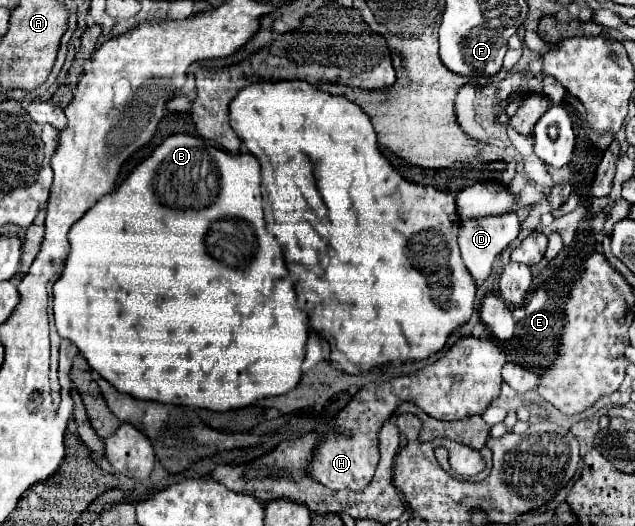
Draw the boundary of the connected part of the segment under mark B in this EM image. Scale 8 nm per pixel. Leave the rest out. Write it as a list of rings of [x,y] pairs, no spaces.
[[[176,133],[176,135],[170,135],[162,141],[162,145],[158,145],[154,149],[154,153],[144,159],[130,175],[128,179],[112,193],[104,195],[104,199],[98,199],[98,203],[80,219],[74,223],[68,239],[70,239],[70,255],[66,259],[66,267],[60,275],[60,279],[54,283],[54,319],[56,319],[56,329],[58,329],[58,335],[64,337],[64,339],[70,339],[78,349],[80,353],[86,357],[88,365],[100,373],[106,381],[110,381],[120,393],[128,393],[136,399],[148,399],[148,401],[158,401],[158,403],[176,403],[176,405],[188,405],[188,407],[202,407],[202,409],[212,409],[212,411],[228,411],[228,409],[240,409],[240,407],[248,407],[252,405],[254,401],[258,399],[264,399],[264,397],[274,397],[274,395],[282,395],[282,393],[288,393],[290,389],[294,389],[302,377],[302,363],[304,363],[304,347],[306,347],[306,341],[308,341],[308,313],[304,311],[304,307],[300,305],[298,297],[296,297],[296,287],[294,287],[294,281],[290,277],[290,271],[286,269],[286,261],[284,261],[284,253],[282,253],[282,247],[276,243],[276,239],[264,229],[264,221],[260,219],[260,197],[256,199],[256,183],[260,183],[260,165],[258,165],[258,159],[252,155],[252,153],[228,153],[224,149],[216,149],[212,145],[208,145],[202,137],[194,137],[194,135],[188,135],[188,133]]]

